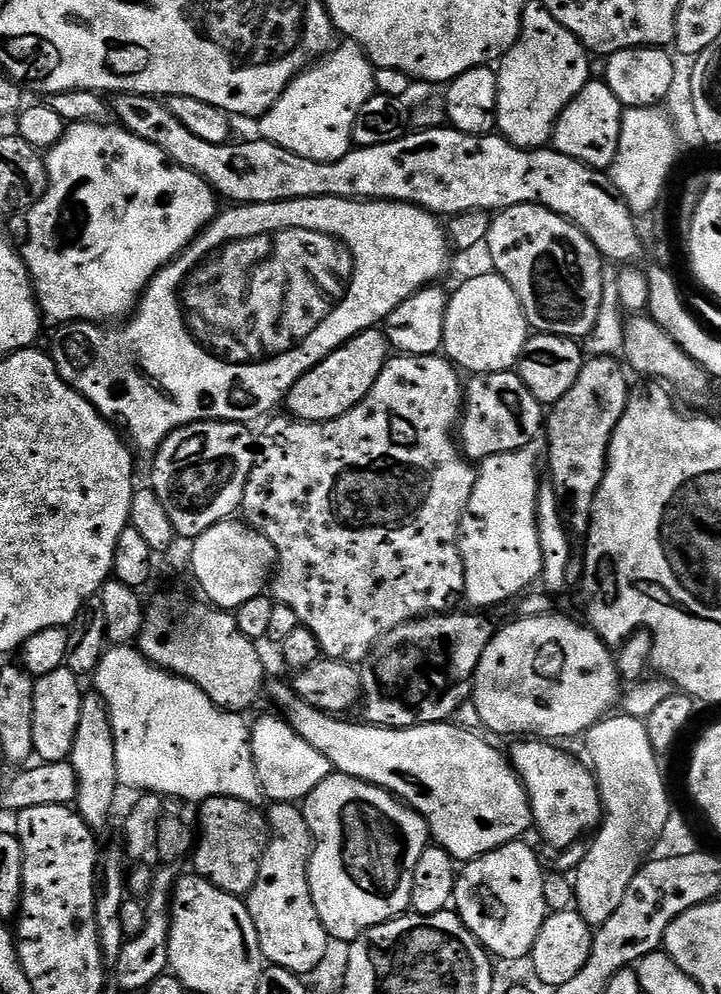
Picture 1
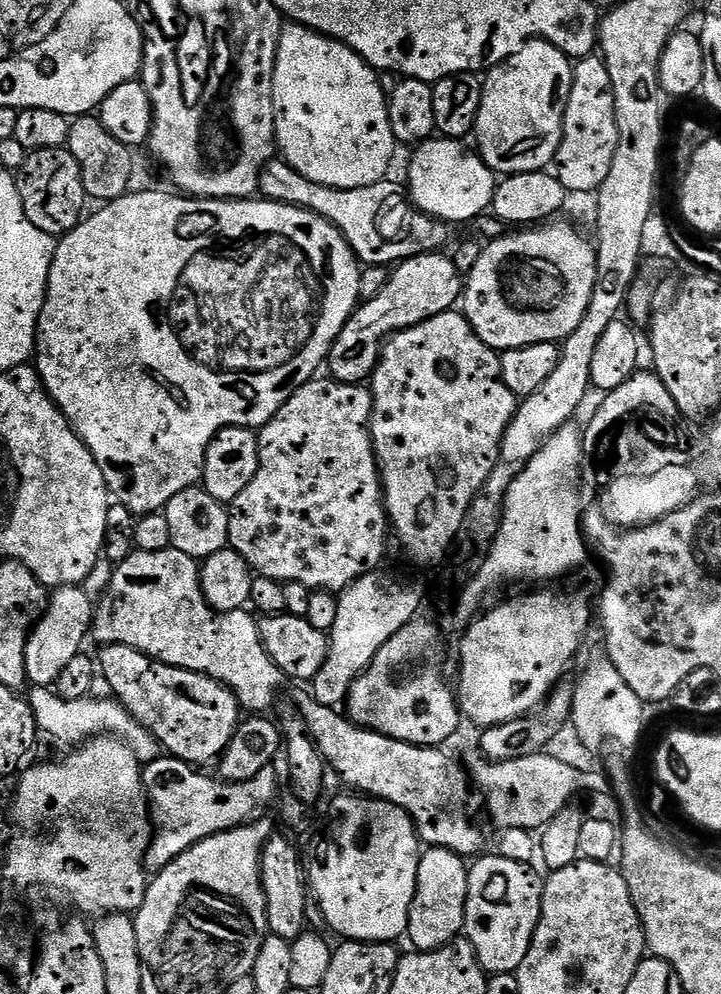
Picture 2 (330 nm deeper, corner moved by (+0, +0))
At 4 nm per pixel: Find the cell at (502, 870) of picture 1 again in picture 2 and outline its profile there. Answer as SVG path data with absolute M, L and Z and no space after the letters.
M481 855L468 870L463 935L474 946L485 973L512 974L522 966L522 958L530 950L532 935L540 920L544 880L520 860L488 855Z

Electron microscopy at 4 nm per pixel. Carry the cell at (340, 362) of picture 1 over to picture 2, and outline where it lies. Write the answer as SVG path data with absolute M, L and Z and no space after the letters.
M443 251L427 252L421 256L400 261L391 269L386 286L382 286L382 290L378 290L374 298L363 301L346 322L346 326L342 326L342 334L338 334L331 350L328 351L326 368L332 371L329 372L331 379L338 380L341 384L364 384L371 377L372 371L380 360L380 354L384 351L384 345L393 332L413 328L438 314L453 311L461 300L462 273L457 270L451 255Z

